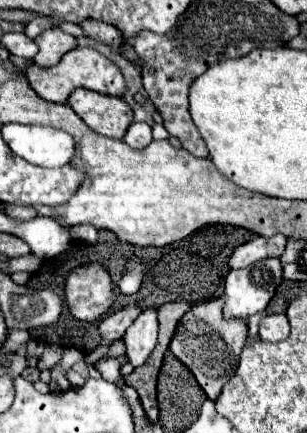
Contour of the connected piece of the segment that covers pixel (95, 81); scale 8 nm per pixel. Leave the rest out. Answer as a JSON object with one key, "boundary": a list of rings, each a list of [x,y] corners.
{"boundary":[[[75,48],[67,52],[57,66],[51,66],[51,68],[41,68],[37,64],[31,64],[25,70],[25,76],[29,80],[29,86],[37,92],[37,96],[55,104],[65,104],[69,94],[75,88],[87,88],[87,90],[95,90],[95,92],[111,94],[111,96],[125,94],[125,80],[123,80],[121,70],[93,48]]]}

